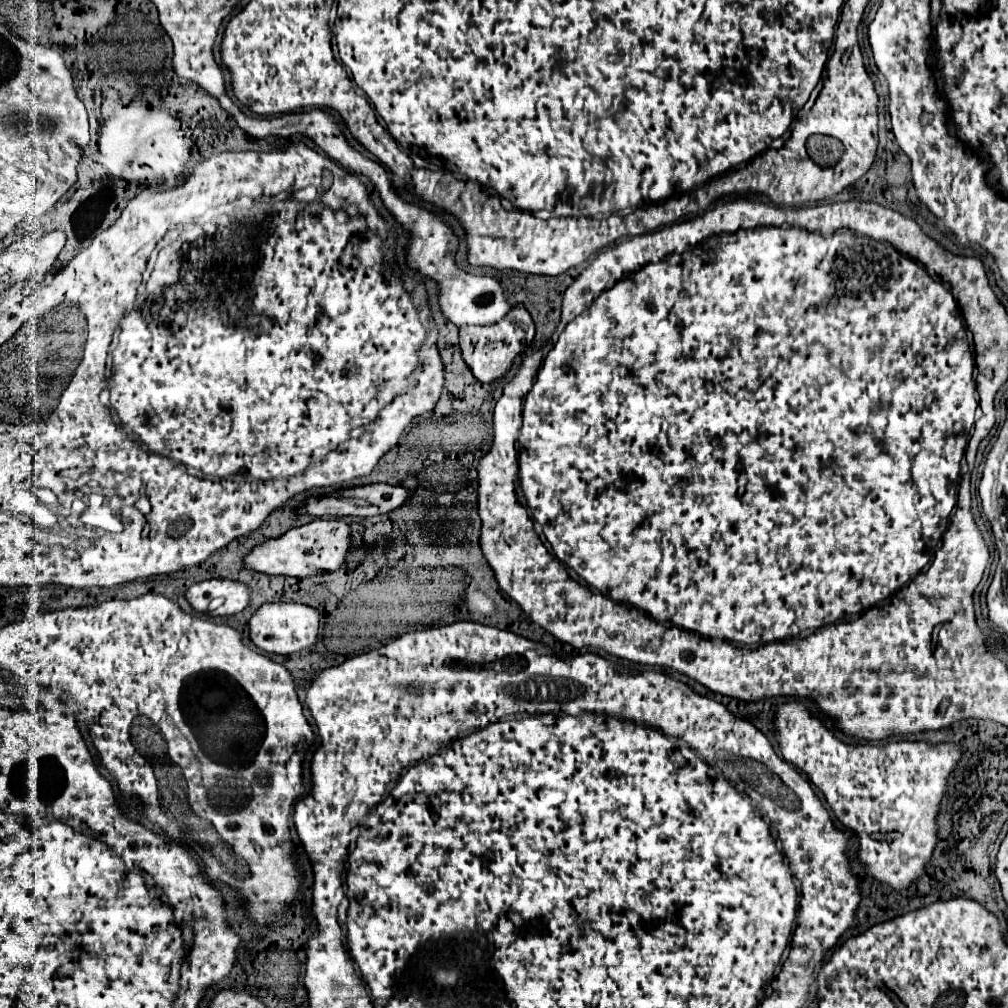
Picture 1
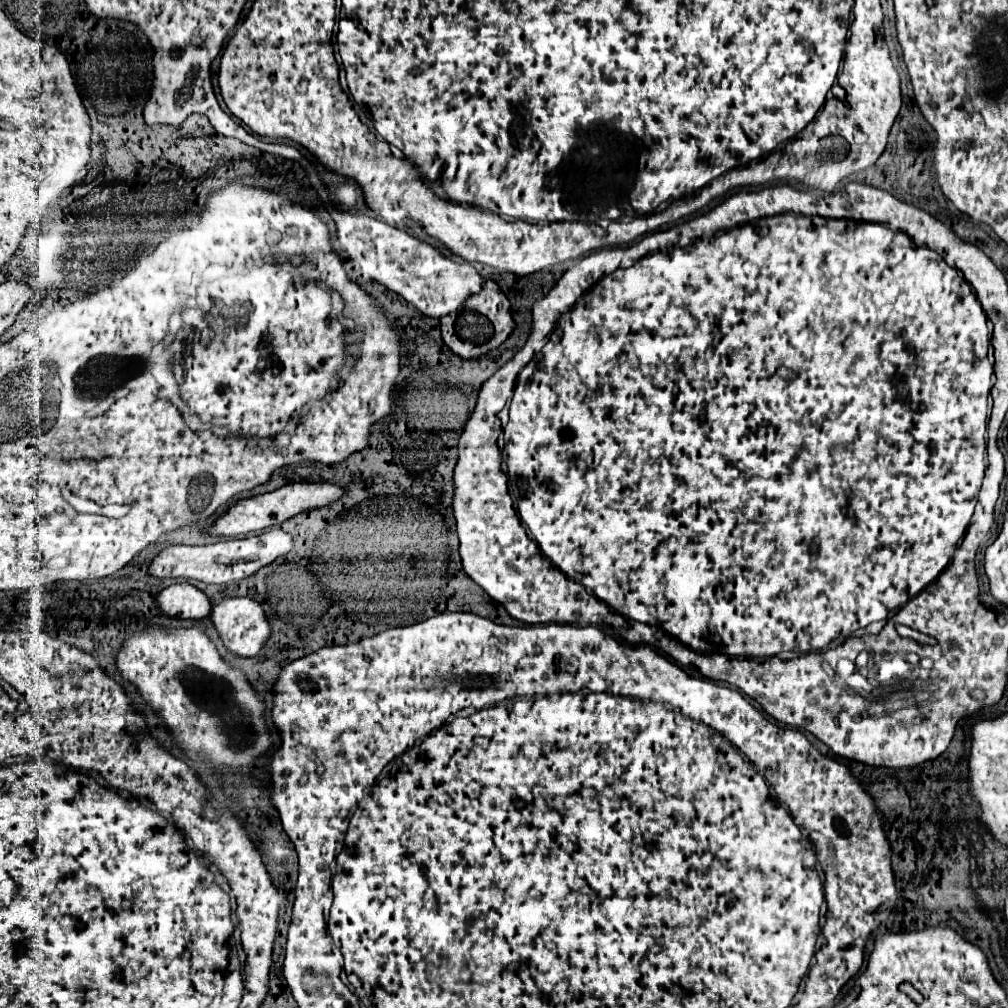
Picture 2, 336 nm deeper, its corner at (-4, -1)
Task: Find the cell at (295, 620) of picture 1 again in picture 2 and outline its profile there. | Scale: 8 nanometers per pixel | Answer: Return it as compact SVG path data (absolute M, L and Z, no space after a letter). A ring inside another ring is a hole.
M225 598L213 606L211 620L223 644L239 656L257 656L271 638L265 610L253 598Z

